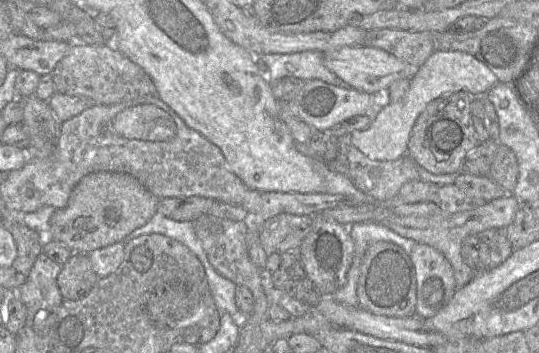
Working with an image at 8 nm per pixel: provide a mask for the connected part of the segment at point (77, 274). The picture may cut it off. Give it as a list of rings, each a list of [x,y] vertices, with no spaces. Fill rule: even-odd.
[[[73,253],[62,265],[57,285],[63,299],[79,300],[86,297],[99,276],[94,272],[87,254]]]

